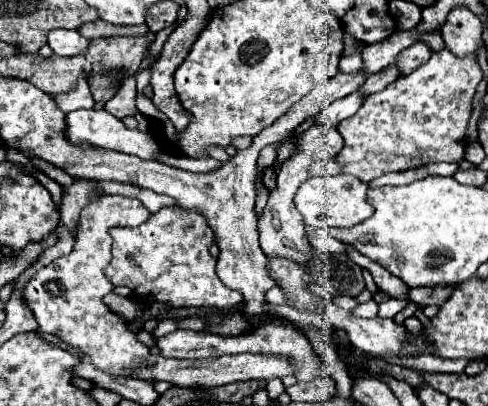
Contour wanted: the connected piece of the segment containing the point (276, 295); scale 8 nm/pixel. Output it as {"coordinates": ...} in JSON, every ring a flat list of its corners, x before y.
{"coordinates":[[275,286,266,292,265,300,269,303,289,305,288,300,286,300,286,295,281,288,278,288,278,286]]}

